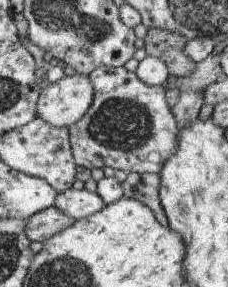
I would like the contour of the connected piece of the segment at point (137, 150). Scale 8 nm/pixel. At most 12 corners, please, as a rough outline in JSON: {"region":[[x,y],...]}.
{"region":[[89,73],[75,164],[159,174],[180,130],[162,86]]}

